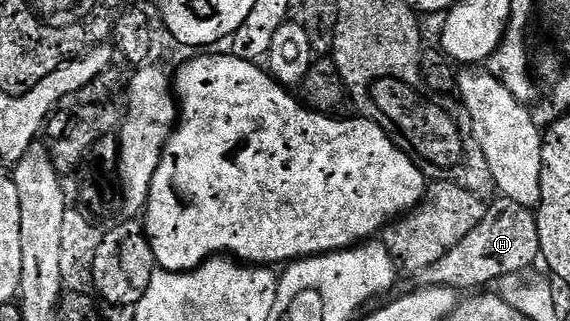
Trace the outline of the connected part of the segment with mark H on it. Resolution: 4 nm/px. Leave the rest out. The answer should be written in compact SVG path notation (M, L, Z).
M498 198L498 201L487 207L484 218L480 218L480 222L476 226L476 230L469 232L464 239L456 242L456 246L452 246L452 250L448 250L448 254L444 254L444 258L440 258L440 262L432 262L432 266L428 266L428 270L420 273L420 280L426 286L444 286L445 288L453 288L455 290L463 290L462 288L474 288L470 290L482 290L485 284L493 282L501 282L505 276L518 276L525 268L530 268L534 263L539 263L542 251L540 250L540 230L538 229L538 217L533 211L524 206L520 206L520 202L512 202L505 198Z

